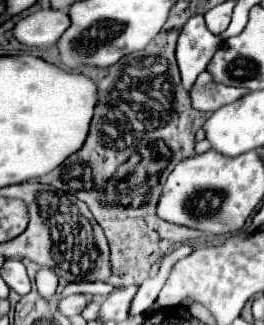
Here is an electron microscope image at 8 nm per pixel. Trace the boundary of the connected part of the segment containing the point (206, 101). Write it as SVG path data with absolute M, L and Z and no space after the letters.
M203 71L197 77L197 81L193 83L193 87L189 91L189 97L191 97L193 109L213 113L219 107L229 105L229 103L241 99L245 93L247 93L247 89L217 83L209 71Z

